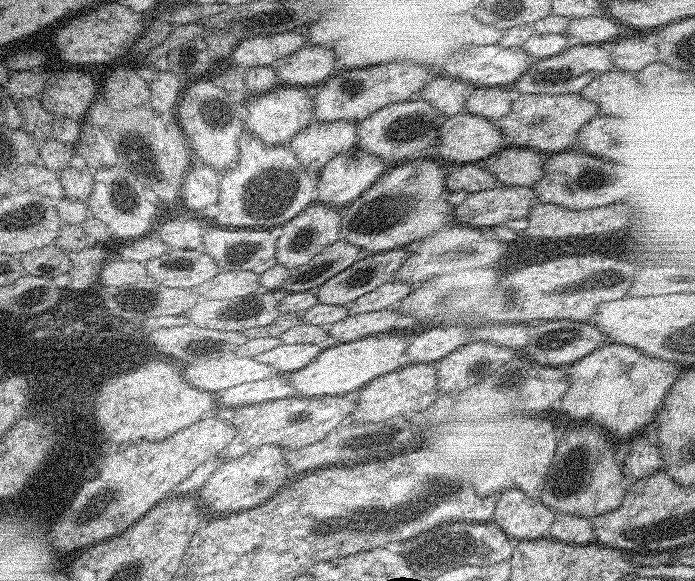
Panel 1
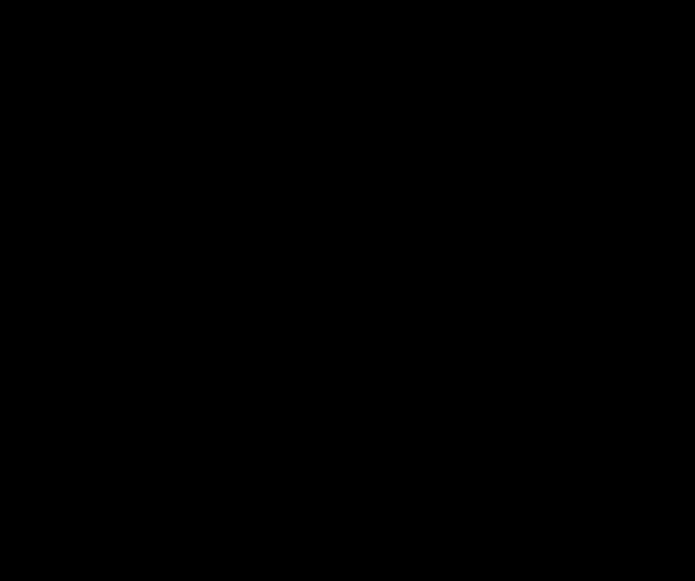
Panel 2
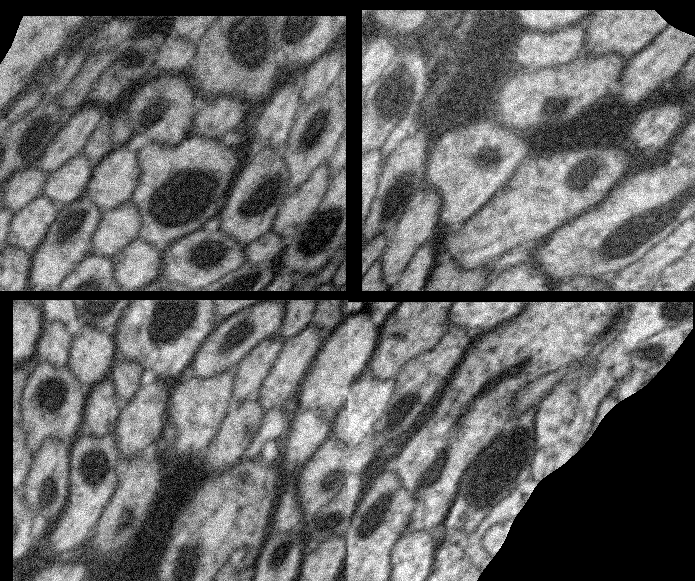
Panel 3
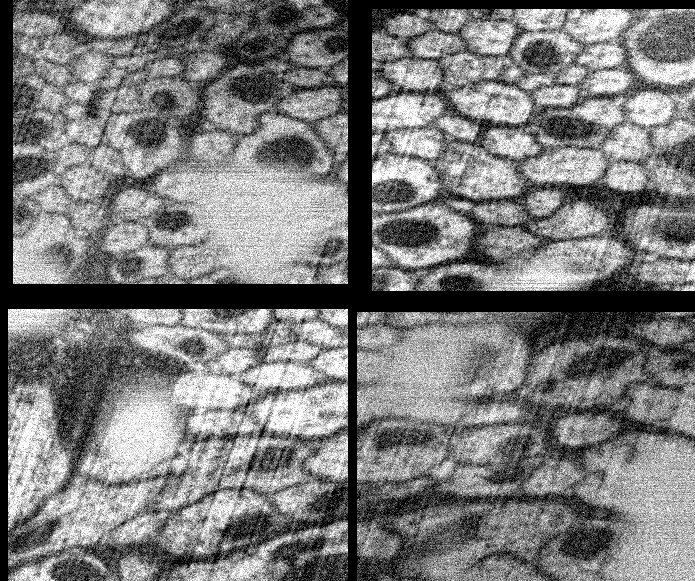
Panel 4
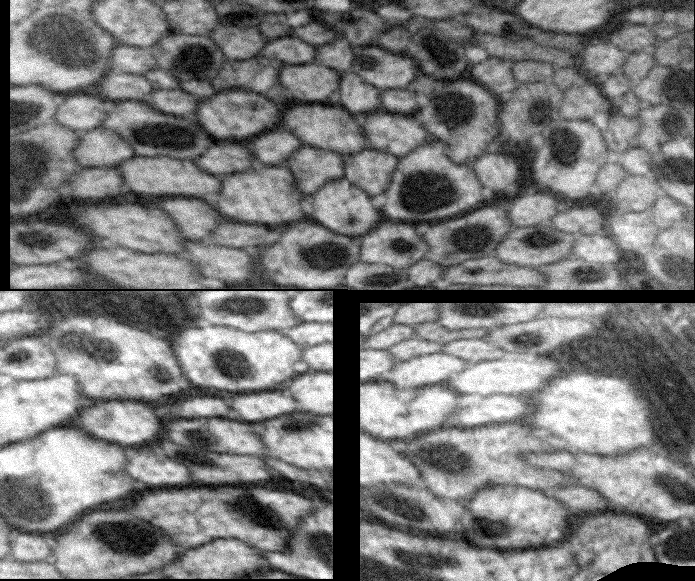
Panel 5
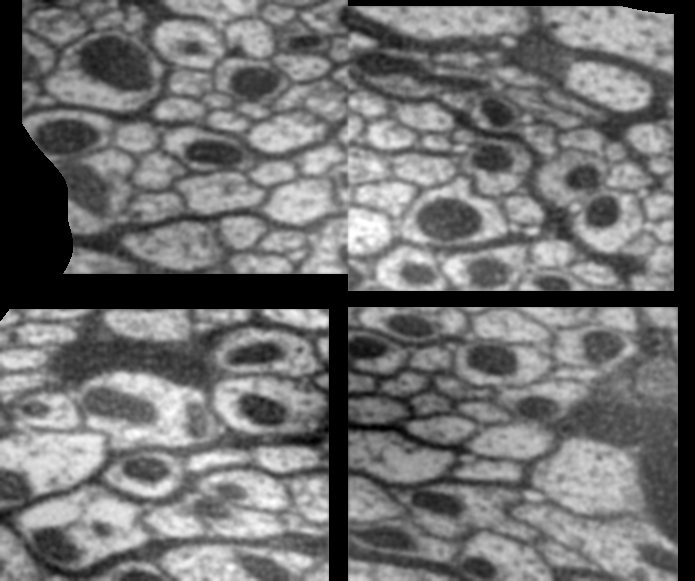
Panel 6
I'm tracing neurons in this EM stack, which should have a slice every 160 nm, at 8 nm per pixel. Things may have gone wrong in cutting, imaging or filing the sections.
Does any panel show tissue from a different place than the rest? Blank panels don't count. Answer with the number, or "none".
none

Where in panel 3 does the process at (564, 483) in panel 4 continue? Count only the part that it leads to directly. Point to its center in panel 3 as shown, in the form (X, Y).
(323, 563)

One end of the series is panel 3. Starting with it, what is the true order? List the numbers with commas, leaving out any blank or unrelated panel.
3, 1, 6, 5, 4

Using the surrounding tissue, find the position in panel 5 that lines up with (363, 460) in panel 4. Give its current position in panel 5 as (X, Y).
(380, 463)

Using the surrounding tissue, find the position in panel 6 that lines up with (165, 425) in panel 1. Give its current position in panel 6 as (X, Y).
(566, 494)

